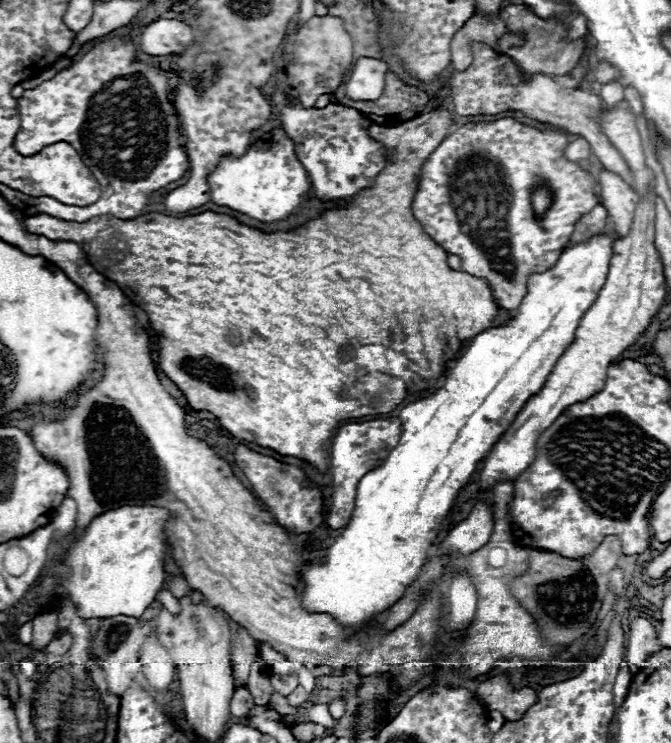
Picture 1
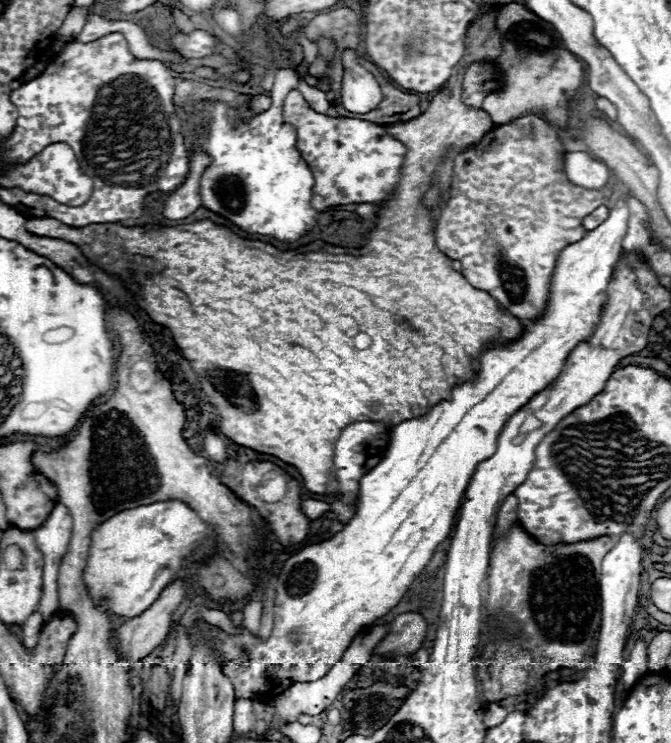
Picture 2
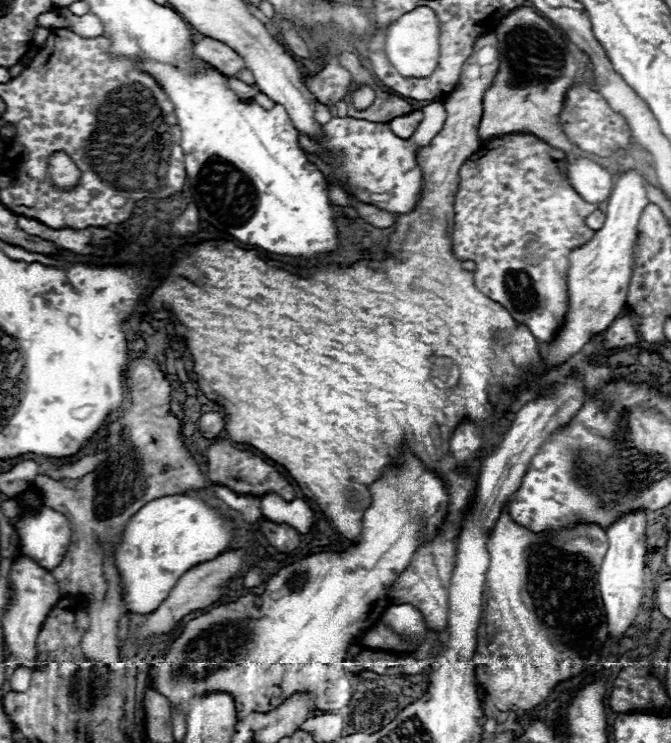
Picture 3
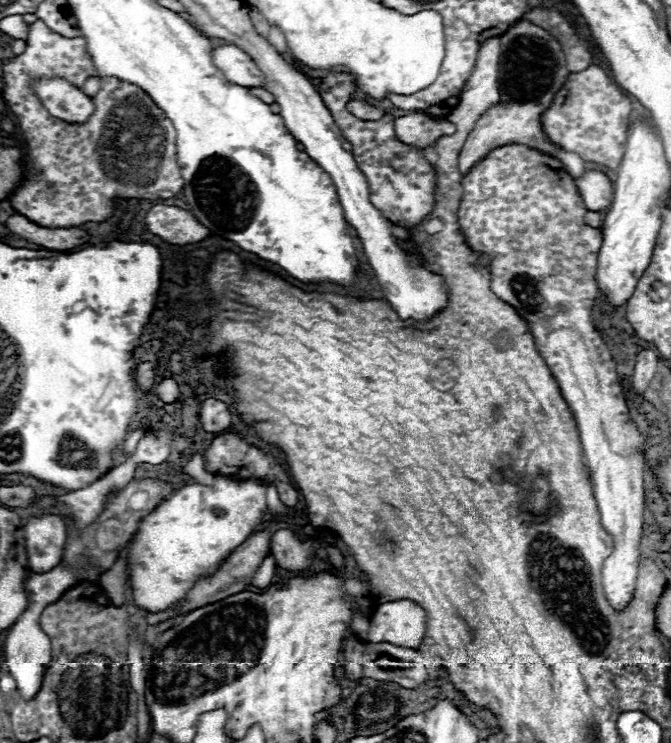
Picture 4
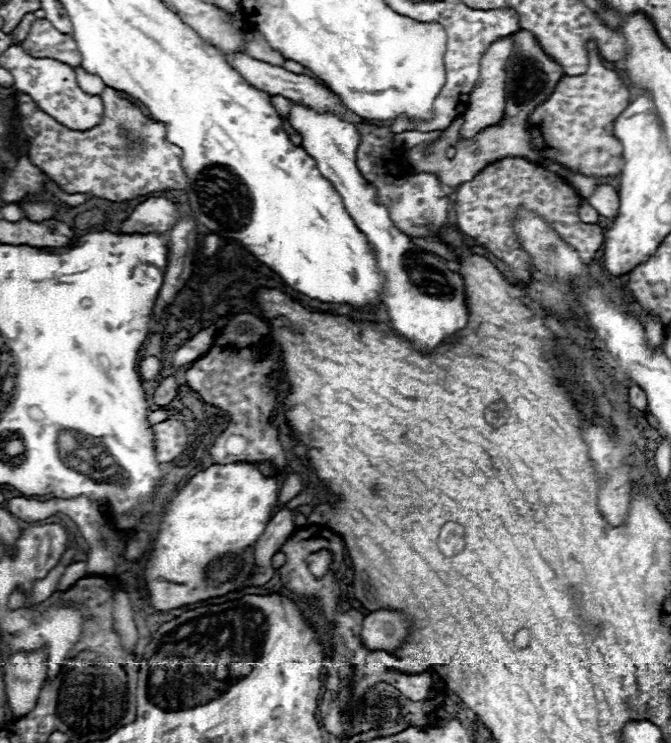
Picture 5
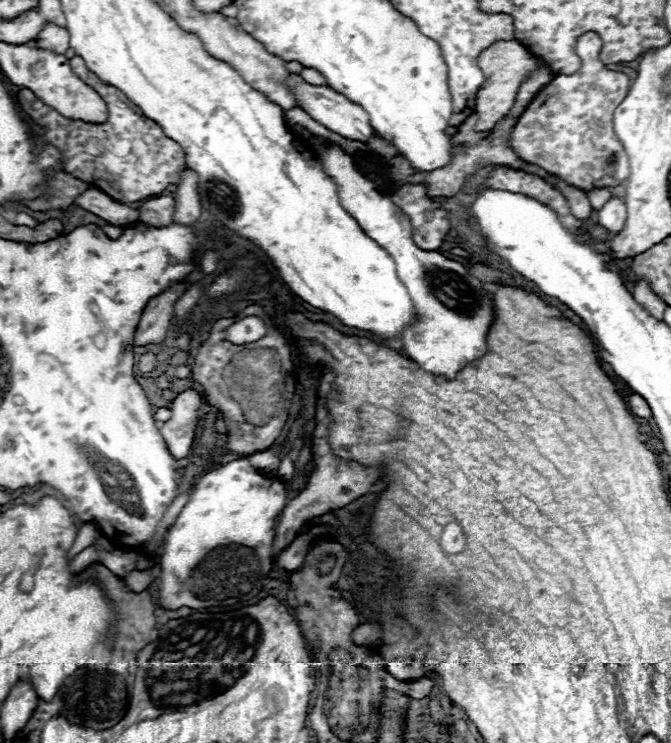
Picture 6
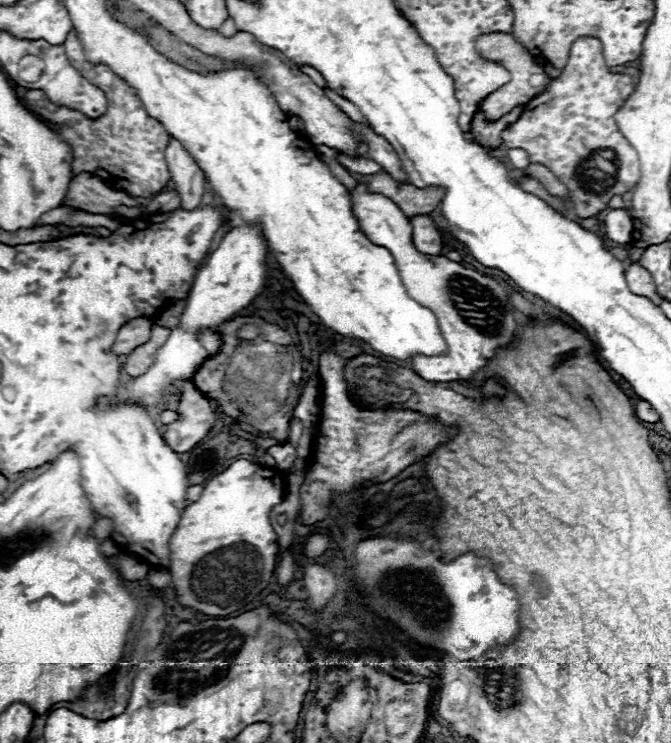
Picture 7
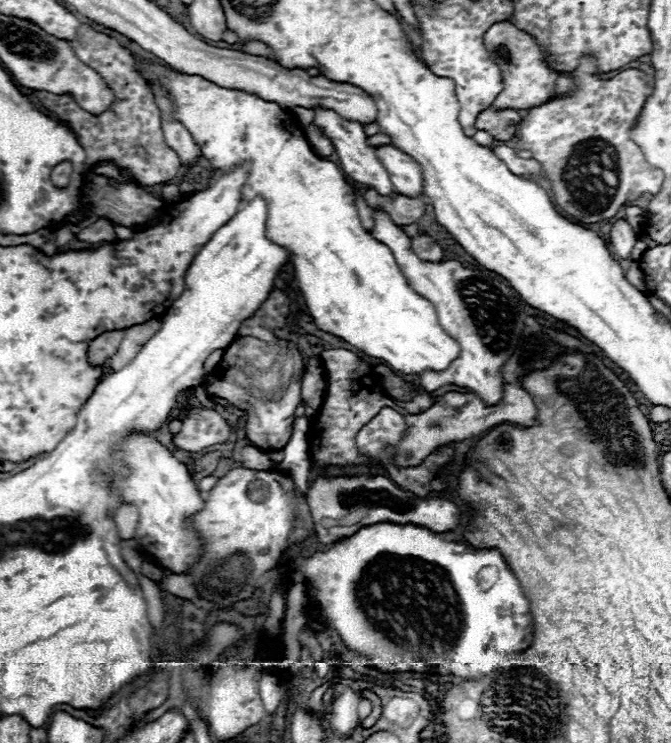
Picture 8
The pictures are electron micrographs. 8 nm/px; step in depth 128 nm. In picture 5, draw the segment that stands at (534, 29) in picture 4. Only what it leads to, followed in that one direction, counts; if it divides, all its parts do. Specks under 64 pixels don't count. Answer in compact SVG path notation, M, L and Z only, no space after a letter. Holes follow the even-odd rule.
M518 30L510 38L514 40L514 52L512 52L510 60L506 62L506 112L504 112L502 120L490 128L480 130L474 138L458 142L456 158L448 160L444 156L444 150L446 150L446 146L454 144L454 140L458 138L458 122L460 120L454 120L454 124L450 124L450 128L446 128L442 132L442 136L436 138L432 144L428 144L428 146L418 144L418 146L406 150L404 158L410 168L414 168L416 172L432 172L432 174L440 176L442 182L448 186L460 186L464 182L470 182L482 168L486 168L486 164L492 164L494 160L500 160L502 156L522 156L532 162L546 162L530 144L528 116L530 116L530 112L534 112L534 108L538 108L540 104L544 104L548 100L548 96L554 92L558 80L564 76L564 70L552 56L548 56L544 52L544 48L538 44L538 40L534 38L532 32Z

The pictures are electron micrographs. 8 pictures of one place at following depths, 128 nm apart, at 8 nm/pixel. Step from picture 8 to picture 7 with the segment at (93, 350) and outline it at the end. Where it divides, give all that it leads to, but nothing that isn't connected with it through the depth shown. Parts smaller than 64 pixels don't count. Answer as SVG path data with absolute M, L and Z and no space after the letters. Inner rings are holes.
M140 316L140 318L134 318L128 324L124 324L116 336L114 354L118 354L118 356L130 354L136 346L146 344L150 340L152 326L154 326L154 320L148 316Z

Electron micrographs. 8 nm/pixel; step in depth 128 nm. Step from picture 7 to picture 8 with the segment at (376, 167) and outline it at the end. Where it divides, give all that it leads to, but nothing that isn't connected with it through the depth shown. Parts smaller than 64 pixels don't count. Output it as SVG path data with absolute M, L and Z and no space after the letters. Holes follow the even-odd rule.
M310 124L310 126L304 126L304 132L306 132L306 138L308 138L308 142L310 142L310 146L314 148L316 154L320 154L322 158L330 158L330 156L332 156L334 146L330 144L328 138L324 138L324 136L318 132L316 126L312 126L312 124Z

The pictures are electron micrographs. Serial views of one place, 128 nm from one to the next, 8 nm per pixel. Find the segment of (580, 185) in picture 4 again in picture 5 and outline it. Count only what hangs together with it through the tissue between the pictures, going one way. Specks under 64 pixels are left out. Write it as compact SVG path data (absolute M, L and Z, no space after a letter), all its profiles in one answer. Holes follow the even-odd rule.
M598 184L594 188L594 192L590 196L586 196L586 202L600 214L600 216L606 216L606 218L614 218L618 214L618 206L620 206L620 200L618 200L618 192L614 186L610 184Z

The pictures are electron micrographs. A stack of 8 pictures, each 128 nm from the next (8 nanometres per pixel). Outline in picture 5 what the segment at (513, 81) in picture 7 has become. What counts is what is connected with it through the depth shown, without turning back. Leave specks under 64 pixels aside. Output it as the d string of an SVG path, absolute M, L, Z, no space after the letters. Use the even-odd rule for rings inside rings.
M502 38L496 40L494 44L490 44L490 48L484 52L482 60L480 60L480 76L478 76L478 84L474 88L474 92L470 92L470 108L464 112L464 124L460 128L460 138L474 138L480 130L484 130L486 126L492 126L496 122L502 120L504 116L504 106L506 106L506 96L504 96L504 80L506 80L506 60L512 54L512 40L510 38Z

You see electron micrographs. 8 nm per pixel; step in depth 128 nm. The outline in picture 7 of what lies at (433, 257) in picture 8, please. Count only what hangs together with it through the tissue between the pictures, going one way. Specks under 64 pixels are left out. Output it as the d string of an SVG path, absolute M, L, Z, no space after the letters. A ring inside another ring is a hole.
M430 214L412 216L412 242L422 254L440 254L442 234L436 228Z

